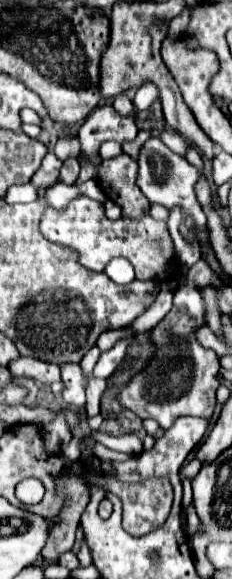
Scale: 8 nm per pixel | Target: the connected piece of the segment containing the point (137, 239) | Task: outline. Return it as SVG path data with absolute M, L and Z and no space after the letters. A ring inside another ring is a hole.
M78 197L68 205L64 213L56 213L52 207L44 213L40 231L48 241L60 243L60 247L71 247L78 253L78 263L82 263L86 269L103 272L104 267L114 257L124 257L132 263L136 271L136 279L158 279L168 281L175 275L178 263L176 263L175 249L172 239L168 235L168 228L164 221L154 221L150 215L142 217L140 221L130 219L118 219L110 221L104 215L103 204L98 201L90 201L88 197ZM90 203L94 203L98 211L96 219L83 217L86 211L90 211Z

